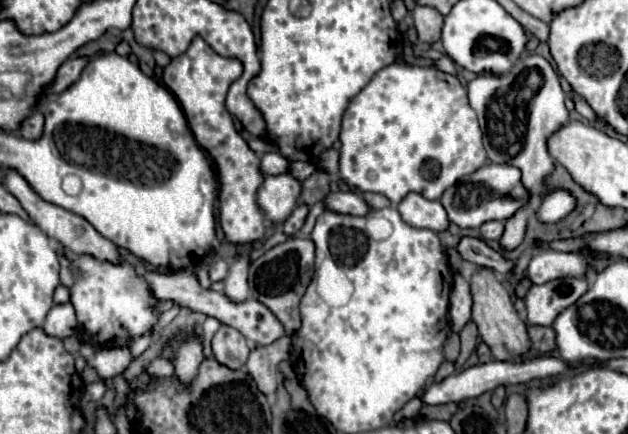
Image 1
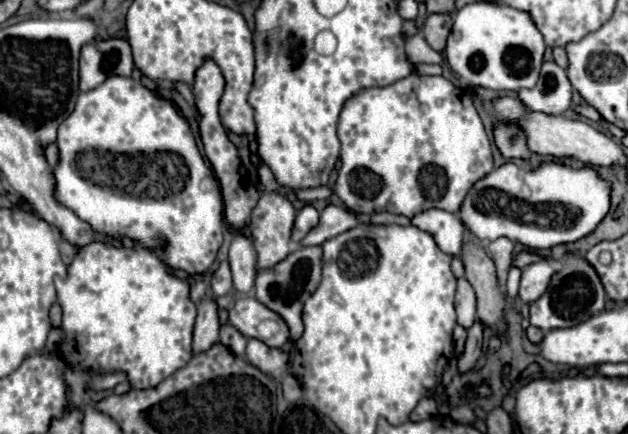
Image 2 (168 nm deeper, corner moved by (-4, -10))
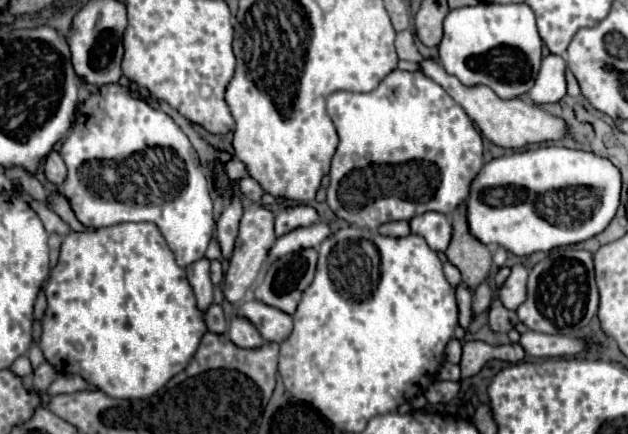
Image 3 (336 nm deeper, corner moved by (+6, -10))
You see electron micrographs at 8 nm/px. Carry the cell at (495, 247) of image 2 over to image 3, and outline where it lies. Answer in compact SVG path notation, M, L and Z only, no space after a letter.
M486 283L478 285L478 287L474 289L474 301L472 301L472 315L478 315L478 313L484 313L484 311L488 311L490 303L492 303L492 289L490 289L490 287L486 285Z

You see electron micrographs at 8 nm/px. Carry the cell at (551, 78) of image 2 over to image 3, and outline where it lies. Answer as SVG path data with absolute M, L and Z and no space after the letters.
M550 53L542 59L542 67L540 67L536 85L530 89L528 95L534 103L556 103L566 95L566 61L560 55Z

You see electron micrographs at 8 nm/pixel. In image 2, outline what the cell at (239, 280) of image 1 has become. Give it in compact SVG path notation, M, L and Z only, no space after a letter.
M236 235L230 253L228 253L228 263L232 269L232 279L234 279L234 289L238 293L248 293L254 287L256 279L256 251L252 247L252 241L246 239L244 235Z

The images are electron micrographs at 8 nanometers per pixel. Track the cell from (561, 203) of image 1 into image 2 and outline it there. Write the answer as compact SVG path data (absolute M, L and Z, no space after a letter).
M504 163L472 185L458 217L478 239L508 237L530 249L550 249L592 233L608 207L610 187L590 167L570 169L558 163L542 163L538 169L526 171L514 163Z

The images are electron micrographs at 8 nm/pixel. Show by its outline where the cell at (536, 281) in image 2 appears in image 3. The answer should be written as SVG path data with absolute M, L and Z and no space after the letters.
M514 265L510 277L502 283L502 287L496 291L496 297L502 301L506 309L518 309L526 301L526 279L528 269L524 265Z

